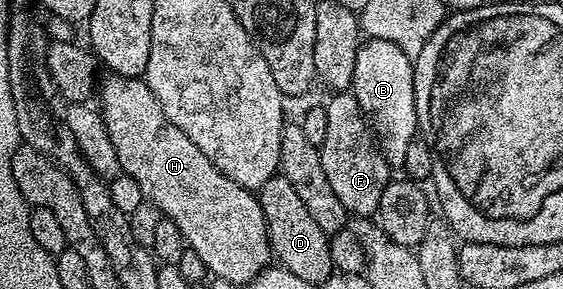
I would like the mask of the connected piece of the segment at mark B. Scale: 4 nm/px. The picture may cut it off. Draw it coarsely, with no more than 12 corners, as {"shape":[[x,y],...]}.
{"shape":[[362,41],[351,92],[390,167],[419,127],[403,48]]}

